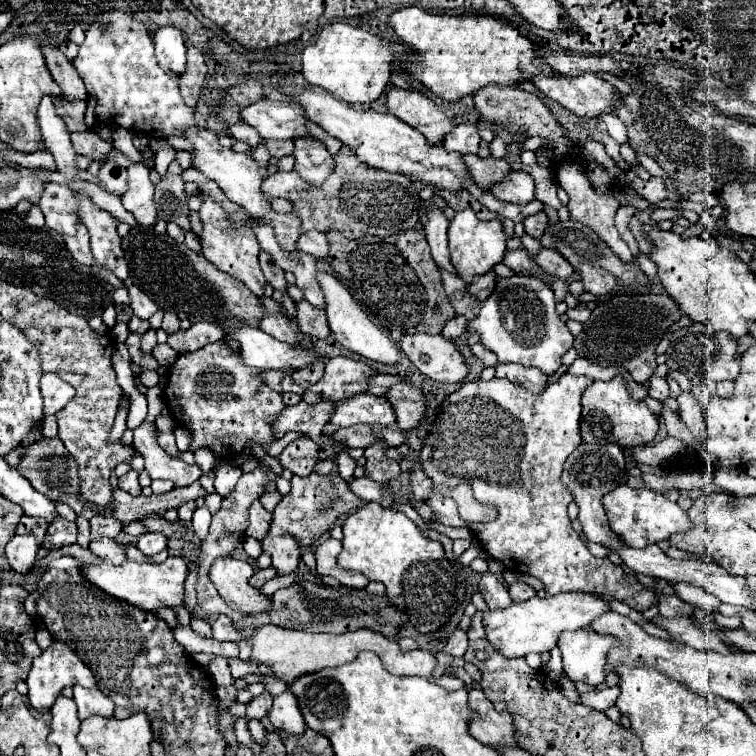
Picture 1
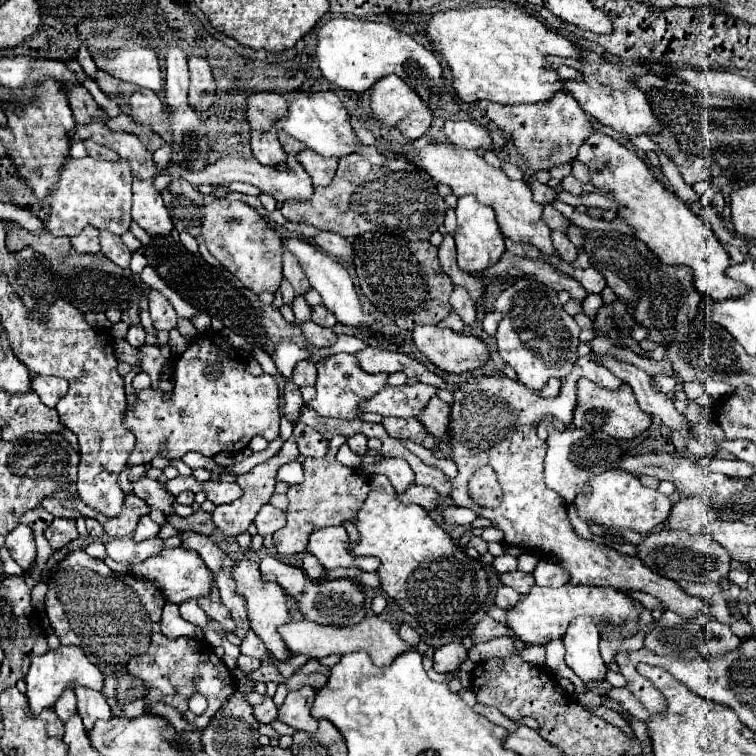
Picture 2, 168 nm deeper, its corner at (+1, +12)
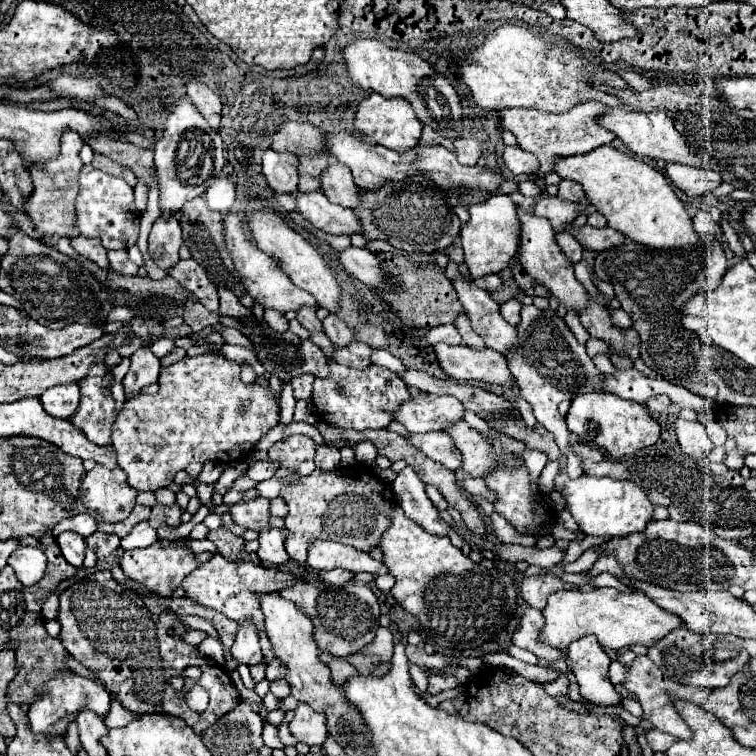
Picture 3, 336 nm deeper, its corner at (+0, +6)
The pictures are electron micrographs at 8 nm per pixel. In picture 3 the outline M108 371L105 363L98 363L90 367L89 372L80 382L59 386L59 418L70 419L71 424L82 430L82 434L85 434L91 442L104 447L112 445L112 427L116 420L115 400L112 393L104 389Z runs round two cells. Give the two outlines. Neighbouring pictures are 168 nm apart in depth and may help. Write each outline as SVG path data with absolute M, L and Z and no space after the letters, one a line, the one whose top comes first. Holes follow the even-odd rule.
M98 363L91 366L85 378L78 382L81 398L71 424L82 430L91 442L101 446L112 445L111 434L116 420L115 400L104 389L108 366Z
M77 382L60 384L59 386L59 418L70 419L75 415L80 402L81 391Z

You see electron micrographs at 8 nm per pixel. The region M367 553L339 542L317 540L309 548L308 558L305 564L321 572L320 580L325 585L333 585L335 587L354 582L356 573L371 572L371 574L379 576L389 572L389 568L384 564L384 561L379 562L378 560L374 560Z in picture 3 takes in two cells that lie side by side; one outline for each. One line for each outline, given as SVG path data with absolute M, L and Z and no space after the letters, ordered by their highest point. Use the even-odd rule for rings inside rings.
M317 540L309 548L305 564L320 572L335 570L335 568L354 573L371 572L375 576L389 572L384 561L374 560L367 553L339 542Z
M335 568L335 570L331 571L322 571L320 573L320 580L325 585L339 587L341 585L354 582L355 574L356 573L350 572L349 570Z

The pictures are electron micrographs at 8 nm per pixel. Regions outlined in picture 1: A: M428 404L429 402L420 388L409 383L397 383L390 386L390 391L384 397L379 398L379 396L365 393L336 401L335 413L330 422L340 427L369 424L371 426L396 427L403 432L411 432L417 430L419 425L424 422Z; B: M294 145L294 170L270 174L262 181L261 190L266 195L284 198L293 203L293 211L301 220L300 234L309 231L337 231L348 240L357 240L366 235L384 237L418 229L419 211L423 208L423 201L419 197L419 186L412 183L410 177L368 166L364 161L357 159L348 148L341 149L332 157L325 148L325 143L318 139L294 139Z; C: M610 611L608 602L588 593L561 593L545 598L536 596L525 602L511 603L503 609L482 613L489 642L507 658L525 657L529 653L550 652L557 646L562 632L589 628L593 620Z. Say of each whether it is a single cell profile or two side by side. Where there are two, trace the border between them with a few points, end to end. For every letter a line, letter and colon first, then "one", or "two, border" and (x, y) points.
A: two, border (384, 396), (391, 404), (395, 413), (394, 426)
B: two, border (334, 157), (332, 171), (319, 186), (307, 183), (294, 168)
C: one

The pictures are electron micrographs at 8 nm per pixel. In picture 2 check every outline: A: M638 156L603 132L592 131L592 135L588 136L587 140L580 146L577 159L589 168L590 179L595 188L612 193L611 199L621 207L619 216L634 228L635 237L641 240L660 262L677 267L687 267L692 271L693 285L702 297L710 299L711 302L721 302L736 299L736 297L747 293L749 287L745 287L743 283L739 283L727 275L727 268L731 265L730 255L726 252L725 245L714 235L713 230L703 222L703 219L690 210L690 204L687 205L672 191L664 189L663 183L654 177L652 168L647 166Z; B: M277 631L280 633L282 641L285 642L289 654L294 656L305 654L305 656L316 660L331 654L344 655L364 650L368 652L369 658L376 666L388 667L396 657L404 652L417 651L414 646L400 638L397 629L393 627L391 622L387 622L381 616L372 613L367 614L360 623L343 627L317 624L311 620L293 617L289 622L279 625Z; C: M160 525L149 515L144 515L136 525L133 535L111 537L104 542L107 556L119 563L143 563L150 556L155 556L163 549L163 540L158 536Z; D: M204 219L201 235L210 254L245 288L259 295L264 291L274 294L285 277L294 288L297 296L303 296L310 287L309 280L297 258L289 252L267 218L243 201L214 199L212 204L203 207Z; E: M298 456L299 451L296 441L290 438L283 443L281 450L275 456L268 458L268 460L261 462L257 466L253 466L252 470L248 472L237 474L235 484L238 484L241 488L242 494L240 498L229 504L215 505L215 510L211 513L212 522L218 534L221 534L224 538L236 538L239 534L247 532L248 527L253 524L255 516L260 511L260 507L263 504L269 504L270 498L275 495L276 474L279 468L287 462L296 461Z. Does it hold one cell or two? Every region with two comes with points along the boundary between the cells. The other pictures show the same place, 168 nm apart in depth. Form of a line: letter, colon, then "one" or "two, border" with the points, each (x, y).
A: one
B: one
C: two, border (133, 535), (138, 541), (157, 536)
D: two, border (282, 243), (280, 245), (280, 257), (283, 276)
E: one

